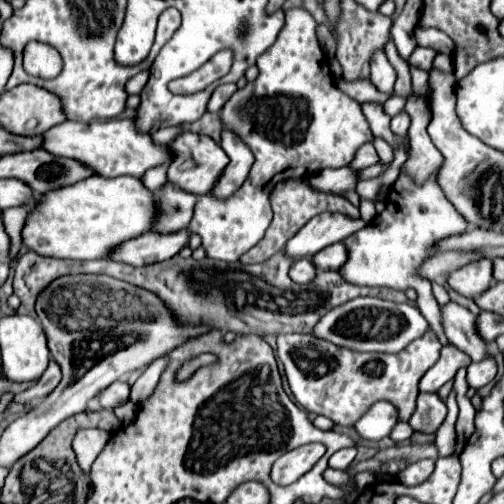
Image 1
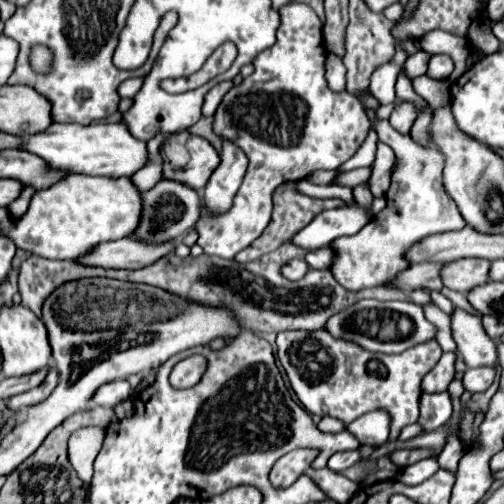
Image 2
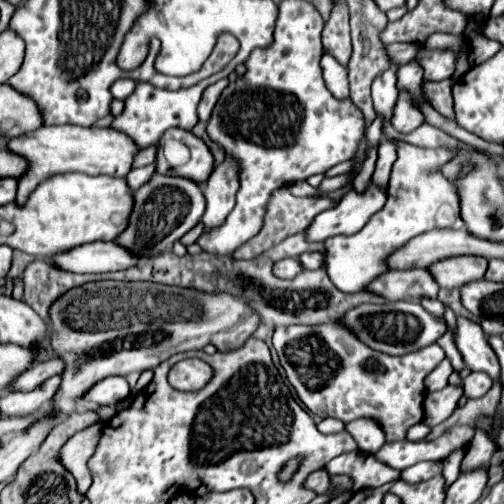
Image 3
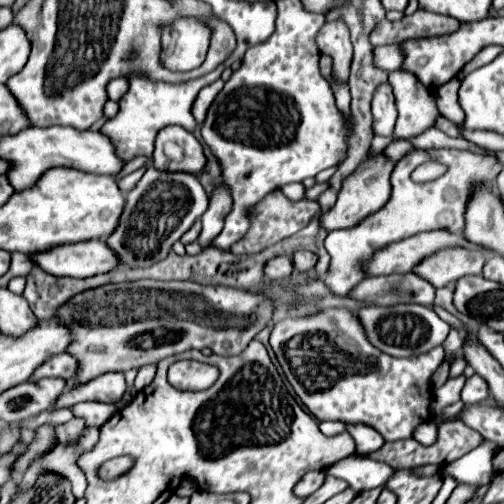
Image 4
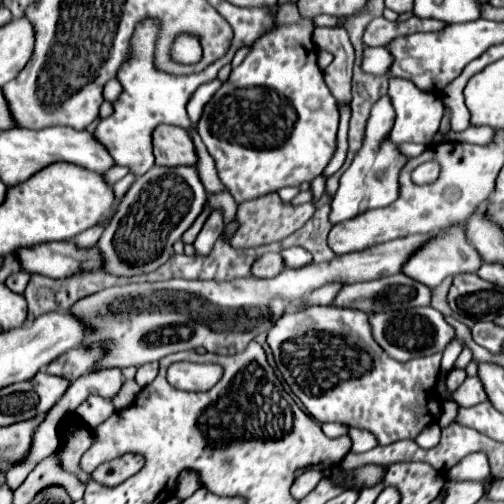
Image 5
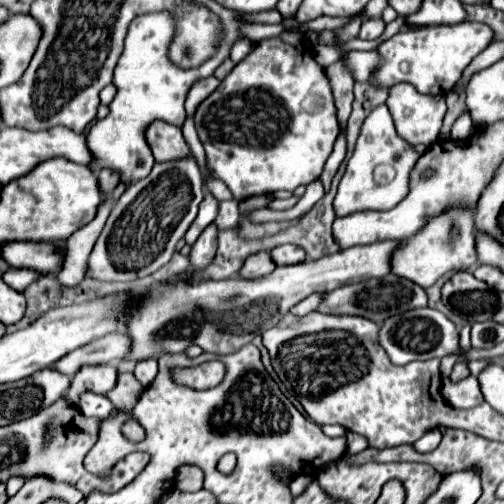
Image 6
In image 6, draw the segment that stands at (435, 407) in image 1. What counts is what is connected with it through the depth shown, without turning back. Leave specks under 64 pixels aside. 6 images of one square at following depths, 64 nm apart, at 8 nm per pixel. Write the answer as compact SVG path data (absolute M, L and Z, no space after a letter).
M458 360L456 366L454 366L454 370L452 370L450 380L452 380L452 382L458 382L458 380L464 380L464 378L468 378L468 376L470 376L468 362L466 362L466 360Z

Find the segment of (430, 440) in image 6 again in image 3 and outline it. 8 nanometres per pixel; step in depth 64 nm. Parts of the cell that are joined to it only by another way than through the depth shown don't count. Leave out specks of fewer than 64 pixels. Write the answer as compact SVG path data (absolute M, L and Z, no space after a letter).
M418 422L416 426L412 426L410 430L408 430L408 440L424 440L428 434L430 434L430 426L428 424L424 424L424 422Z

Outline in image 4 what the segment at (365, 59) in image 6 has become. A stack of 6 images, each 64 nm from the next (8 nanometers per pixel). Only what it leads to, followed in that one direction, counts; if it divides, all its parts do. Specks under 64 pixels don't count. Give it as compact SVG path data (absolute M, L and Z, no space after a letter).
M398 44L374 48L374 66L376 68L380 68L384 72L392 72L392 70L398 70L400 64L402 64L402 60L400 60Z

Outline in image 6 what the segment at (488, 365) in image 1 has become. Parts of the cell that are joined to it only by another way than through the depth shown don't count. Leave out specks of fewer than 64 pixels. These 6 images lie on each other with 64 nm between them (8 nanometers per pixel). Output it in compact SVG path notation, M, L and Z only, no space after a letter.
M468 376L466 380L460 380L460 382L450 382L448 378L444 378L442 396L454 408L474 408L484 402L480 384L474 376Z

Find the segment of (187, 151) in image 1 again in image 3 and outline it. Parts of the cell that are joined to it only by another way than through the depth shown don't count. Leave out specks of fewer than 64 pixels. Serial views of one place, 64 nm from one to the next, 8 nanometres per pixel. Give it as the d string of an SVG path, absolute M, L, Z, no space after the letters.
M170 128L168 132L164 132L162 136L164 140L168 138L174 138L174 140L180 140L184 142L188 148L190 148L190 160L184 164L184 166L176 166L176 168L168 168L168 162L164 156L156 156L156 172L158 174L168 174L168 176L184 176L184 178L190 178L198 184L206 182L210 172L212 172L212 154L208 150L208 146L196 138L192 132L188 130L182 130L182 128Z

